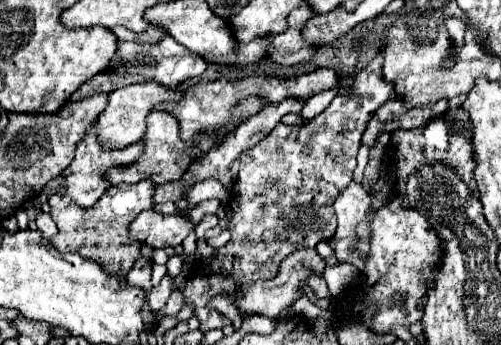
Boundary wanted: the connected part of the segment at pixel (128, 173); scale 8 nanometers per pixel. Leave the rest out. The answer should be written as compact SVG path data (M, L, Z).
M151 112L147 116L147 130L143 134L143 154L127 164L127 166L113 166L109 168L109 172L105 174L105 178L109 180L111 186L121 184L123 180L131 180L131 182L141 182L141 180L151 180L153 184L165 184L165 182L173 182L179 180L183 176L183 172L187 172L189 168L189 158L183 158L183 152L192 147L192 142L185 142L179 138L179 122L175 122L175 116L167 114L167 112Z

